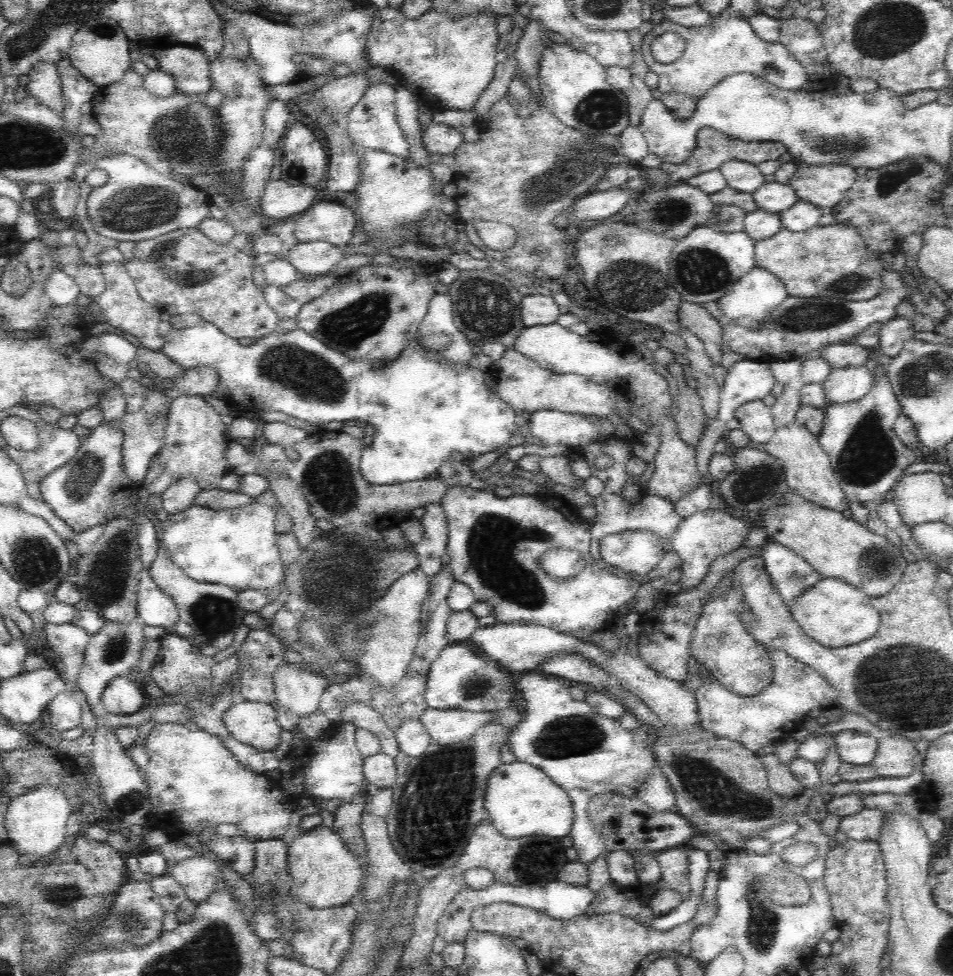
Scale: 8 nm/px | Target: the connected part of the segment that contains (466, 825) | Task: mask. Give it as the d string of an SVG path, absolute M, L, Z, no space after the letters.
M492 719L466 742L448 746L431 743L422 756L410 758L404 775L391 786L393 805L385 816L391 843L423 881L453 867L476 825L488 820L484 798L487 780L502 762L500 750L512 729Z

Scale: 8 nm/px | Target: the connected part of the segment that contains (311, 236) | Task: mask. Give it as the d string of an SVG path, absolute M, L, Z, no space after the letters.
M320 199L296 217L294 236L298 242L323 240L337 247L347 245L356 226L350 208Z

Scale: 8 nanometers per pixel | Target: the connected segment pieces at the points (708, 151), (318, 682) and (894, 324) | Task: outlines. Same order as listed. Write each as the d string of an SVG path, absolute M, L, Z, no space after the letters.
M706 127L698 131L696 148L694 148L694 152L683 163L672 165L662 161L660 168L666 172L666 176L670 178L670 182L680 183L685 182L688 178L692 178L694 174L718 169L722 162L730 159L743 160L757 165L765 160L777 160L784 152L787 152L787 148L779 142L736 140L719 130Z
M282 661L274 671L275 704L290 709L299 717L313 713L319 705L323 690L329 685L326 676L312 673L294 663Z
M895 316L882 326L877 352L890 357L896 356L906 342L914 338L915 332L909 320Z

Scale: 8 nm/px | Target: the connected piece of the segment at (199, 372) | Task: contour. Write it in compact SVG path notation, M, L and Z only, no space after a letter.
M195 366L185 370L180 380L174 380L175 395L177 393L186 395L210 395L216 390L219 378L218 371L210 366Z

